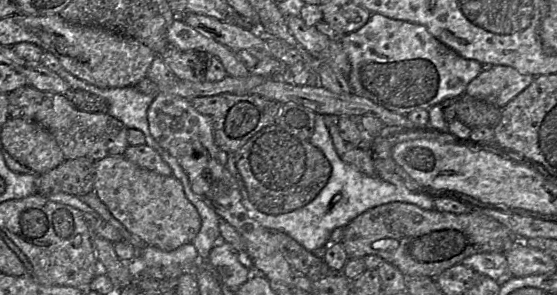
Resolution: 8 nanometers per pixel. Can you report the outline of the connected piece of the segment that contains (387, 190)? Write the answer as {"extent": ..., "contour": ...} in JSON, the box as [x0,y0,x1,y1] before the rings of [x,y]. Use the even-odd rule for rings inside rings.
{"extent":[226,115,441,251],"contour":[[[316,115],[314,132],[310,143],[322,151],[332,166],[331,176],[320,193],[307,205],[280,215],[269,215],[259,211],[251,202],[245,185],[237,170],[232,155],[227,159],[226,168],[237,179],[242,204],[248,215],[262,226],[272,231],[284,232],[308,251],[313,251],[328,243],[331,232],[337,227],[344,227],[361,213],[390,202],[406,202],[419,206],[425,210],[434,209],[434,201],[441,197],[441,193],[429,189],[412,192],[405,187],[386,182],[377,176],[368,176],[351,164],[344,162],[337,154],[323,115]]]}

